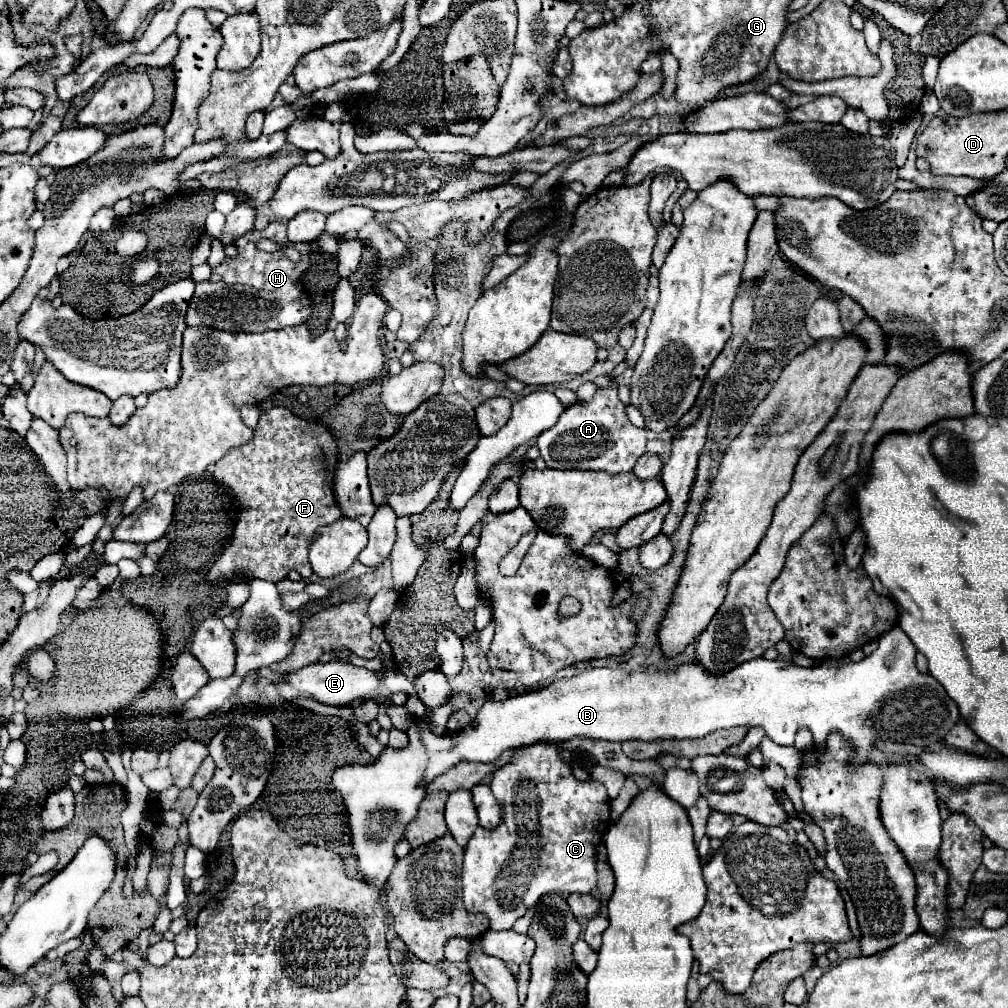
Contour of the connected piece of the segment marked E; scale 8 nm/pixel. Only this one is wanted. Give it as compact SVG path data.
M328 661L328 663L312 663L308 667L302 667L300 671L288 673L286 679L288 679L286 683L278 683L280 695L284 699L310 697L324 705L344 707L344 705L350 705L354 699L372 695L372 691L376 691L384 683L384 671L370 671L370 669L354 667L342 661Z

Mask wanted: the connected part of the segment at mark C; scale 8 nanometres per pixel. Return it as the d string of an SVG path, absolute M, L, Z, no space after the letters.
M536 743L536 745L530 745L530 747L524 747L516 753L514 761L500 767L494 777L492 777L492 793L496 797L496 801L500 803L502 807L502 821L496 829L484 829L484 827L478 827L474 831L474 835L470 837L468 845L466 845L466 853L464 853L464 869L462 869L462 891L464 891L464 907L468 913L484 913L488 919L490 919L490 927L496 929L496 931L502 931L502 929L512 929L514 921L524 917L526 911L538 903L538 899L546 893L592 893L596 889L596 845L600 843L602 835L608 831L608 825L610 825L610 797L608 797L608 791L604 787L604 783L598 783L598 781L578 781L570 767L562 761L560 753L558 753L558 747L552 745L552 743Z

